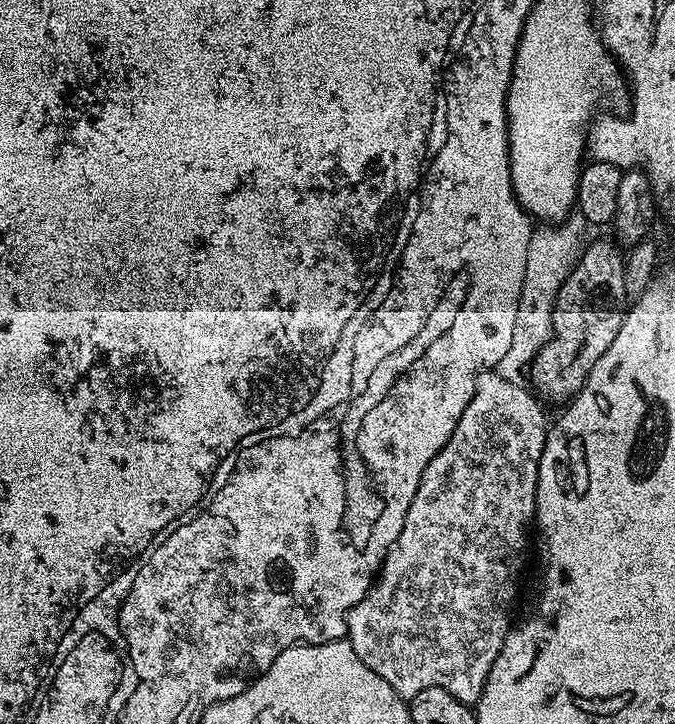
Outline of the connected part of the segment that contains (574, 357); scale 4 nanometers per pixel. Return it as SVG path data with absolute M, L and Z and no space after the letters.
M612 238L596 240L589 248L587 245L556 295L556 305L552 311L552 338L530 365L531 387L549 405L567 405L573 396L579 394L594 362L610 350L610 342L614 342L622 326L626 311L624 300L629 299L629 294L624 281L626 256L620 251L621 245Z

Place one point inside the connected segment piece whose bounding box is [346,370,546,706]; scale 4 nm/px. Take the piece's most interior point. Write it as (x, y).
(438, 613)

